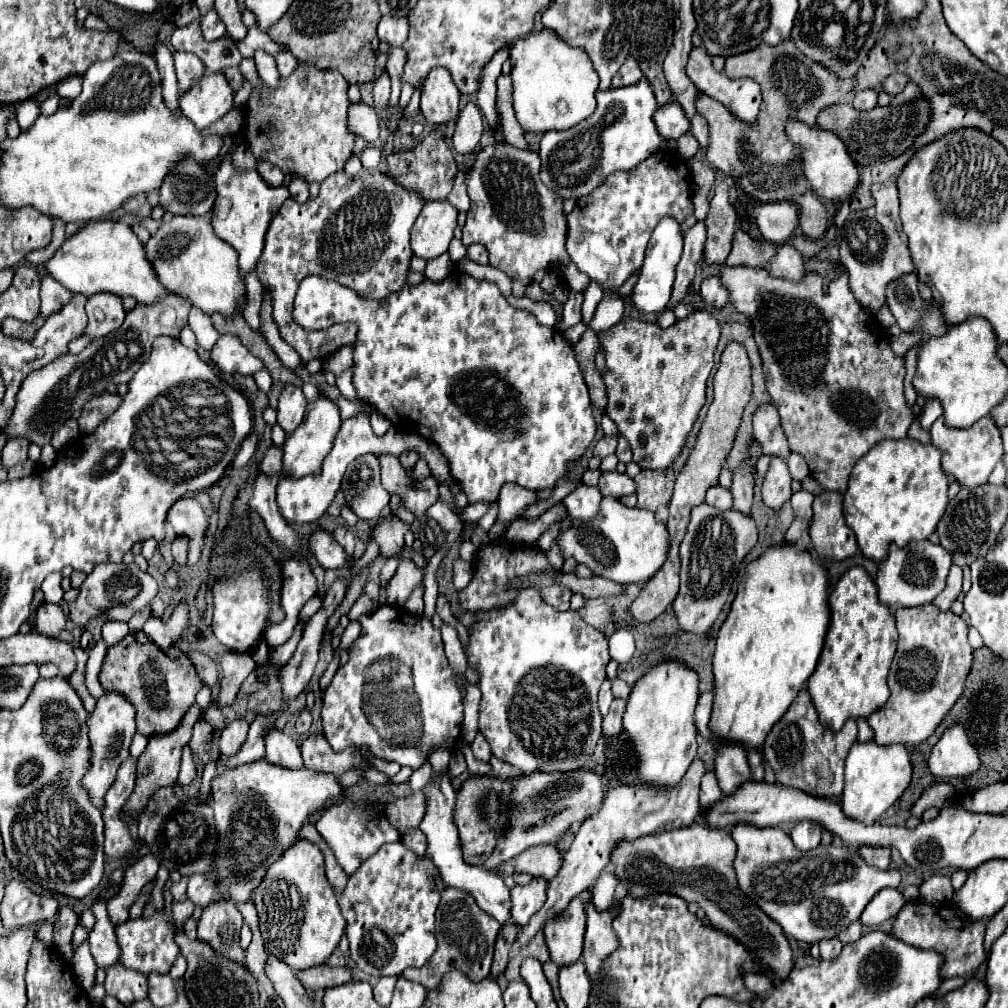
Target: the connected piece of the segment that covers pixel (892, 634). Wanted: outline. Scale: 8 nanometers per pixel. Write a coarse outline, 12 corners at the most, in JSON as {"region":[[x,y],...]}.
{"region":[[862,567],[828,597],[808,693],[834,733],[890,697],[894,615]]}

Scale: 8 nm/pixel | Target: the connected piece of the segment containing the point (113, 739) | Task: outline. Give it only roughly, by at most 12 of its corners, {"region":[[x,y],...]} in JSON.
{"region":[[100,697],[88,715],[90,763],[80,783],[98,809],[130,757],[132,703]]}

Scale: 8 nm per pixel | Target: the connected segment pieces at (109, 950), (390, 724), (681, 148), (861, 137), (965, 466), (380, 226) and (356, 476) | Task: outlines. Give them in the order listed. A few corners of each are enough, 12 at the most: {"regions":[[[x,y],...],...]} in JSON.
{"regions":[[[106,901],[92,905],[96,929],[88,937],[96,965],[118,963],[114,925],[108,921]],[[360,615],[322,699],[334,751],[420,769],[456,749],[464,683],[440,629]],[[692,133],[676,141],[682,159],[692,159],[700,143]],[[914,81],[890,105],[836,103],[818,127],[858,165],[890,161],[926,131],[932,109]],[[992,417],[968,429],[930,427],[942,469],[962,487],[984,485],[1004,455]],[[372,169],[286,199],[256,265],[302,361],[356,323],[294,323],[308,275],[384,299],[406,285],[424,197]],[[376,455],[348,465],[342,493],[360,519],[390,503]]]}

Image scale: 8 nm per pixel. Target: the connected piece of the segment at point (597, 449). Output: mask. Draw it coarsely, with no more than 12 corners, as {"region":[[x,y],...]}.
{"region":[[604,437],[594,445],[594,457],[604,459],[616,451],[616,437]]}

